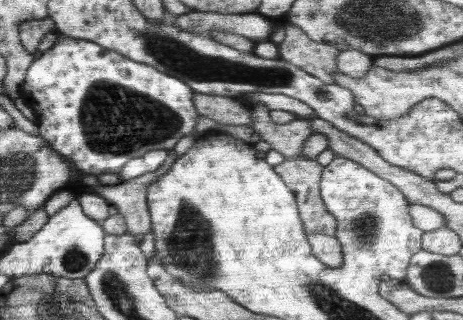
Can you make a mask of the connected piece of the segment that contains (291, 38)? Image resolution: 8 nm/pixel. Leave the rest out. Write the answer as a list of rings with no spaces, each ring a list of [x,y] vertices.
[[[287,22],[284,33],[284,39],[277,45],[278,57],[326,83],[334,83],[332,74],[337,71],[339,49],[332,44],[312,41],[300,27]]]

